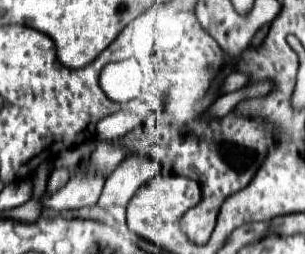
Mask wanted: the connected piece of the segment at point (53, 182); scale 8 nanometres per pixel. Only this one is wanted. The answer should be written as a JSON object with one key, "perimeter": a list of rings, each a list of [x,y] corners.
{"perimeter":[[[66,167],[54,169],[54,171],[50,173],[50,177],[48,177],[48,189],[50,189],[50,191],[60,189],[68,179],[70,179],[70,169],[66,169]]]}

